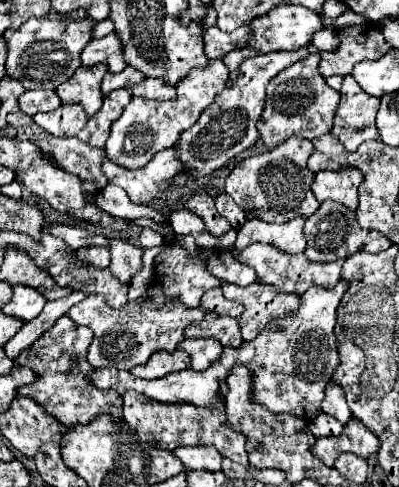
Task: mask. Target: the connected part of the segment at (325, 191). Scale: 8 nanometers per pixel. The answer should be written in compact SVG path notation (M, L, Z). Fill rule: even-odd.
M346 168L340 172L318 172L312 184L312 192L318 202L334 200L350 210L358 206L358 184L362 182L362 174L356 168Z

